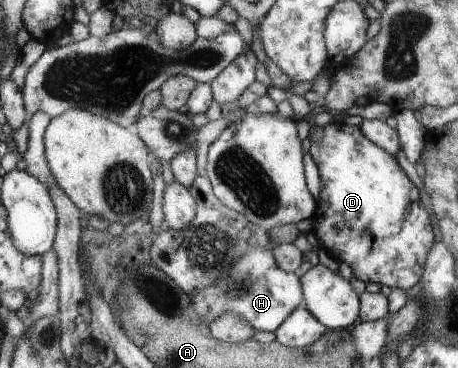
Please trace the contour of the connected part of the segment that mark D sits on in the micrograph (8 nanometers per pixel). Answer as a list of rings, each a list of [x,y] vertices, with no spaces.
[[[343,121],[324,127],[311,123],[308,134],[308,152],[317,166],[321,184],[310,230],[319,238],[315,246],[325,248],[338,263],[347,263],[352,274],[363,283],[376,283],[379,286],[386,285],[391,290],[406,291],[421,279],[424,263],[434,245],[429,215],[419,205],[415,185],[397,165],[393,154],[374,144],[359,126],[350,126]]]

